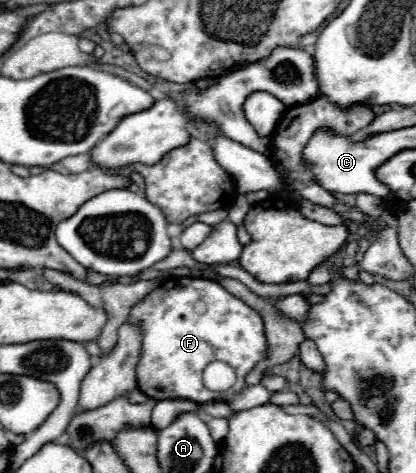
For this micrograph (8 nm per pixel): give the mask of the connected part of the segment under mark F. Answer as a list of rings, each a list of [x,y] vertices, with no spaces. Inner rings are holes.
[[[168,278],[164,284],[154,288],[138,304],[130,308],[130,316],[126,322],[134,324],[142,334],[142,354],[136,366],[138,388],[154,400],[186,398],[186,400],[194,400],[200,404],[214,402],[214,400],[226,400],[246,386],[244,384],[246,374],[266,354],[266,336],[264,336],[262,316],[250,306],[246,306],[240,298],[226,292],[218,282],[208,280],[208,278]],[[214,360],[222,360],[230,364],[236,372],[236,384],[226,392],[210,392],[202,384],[202,372]]]

